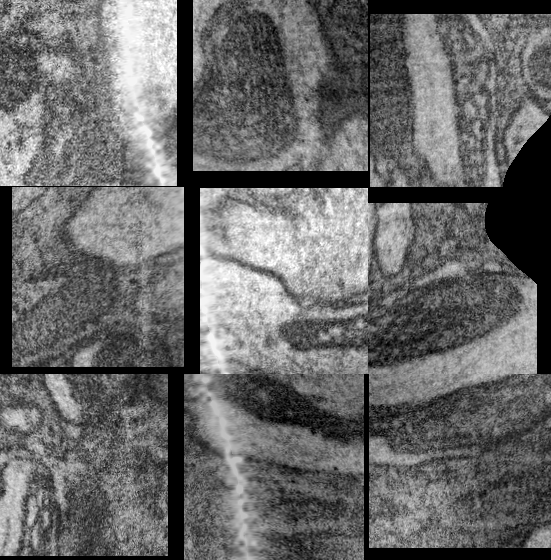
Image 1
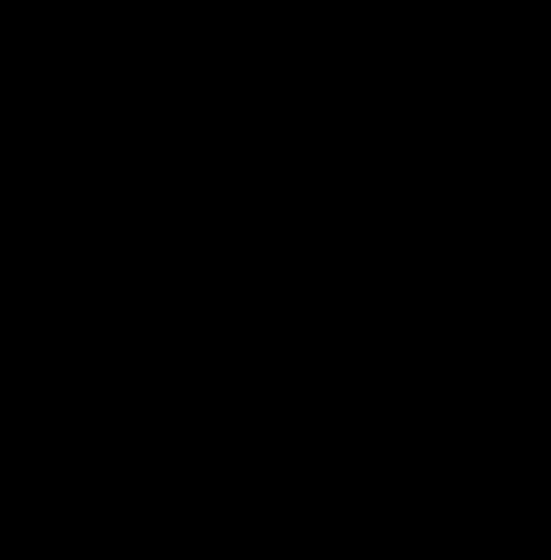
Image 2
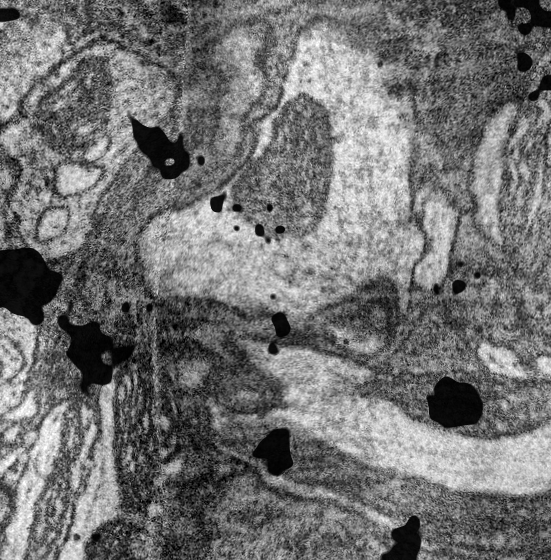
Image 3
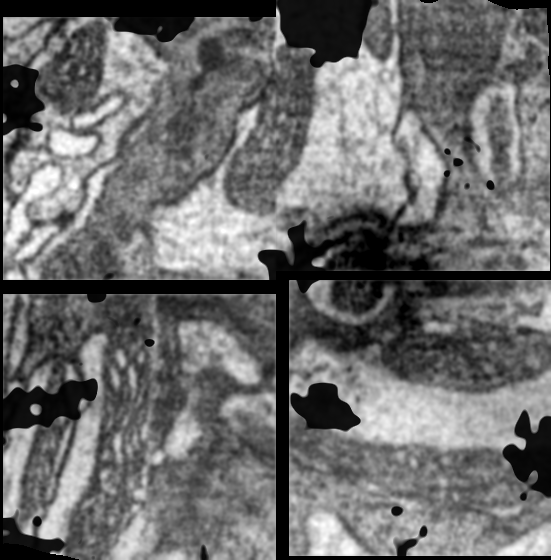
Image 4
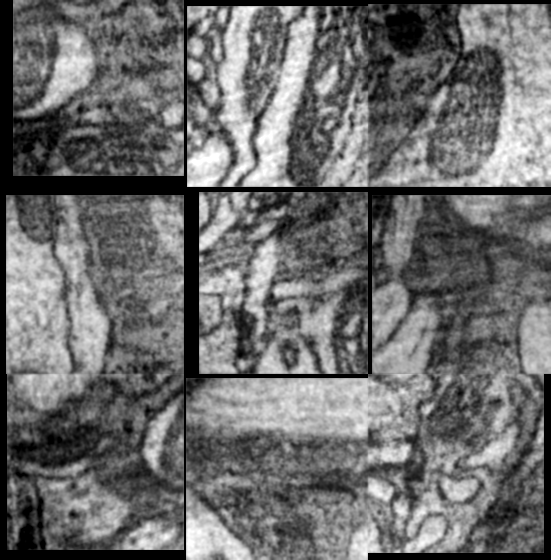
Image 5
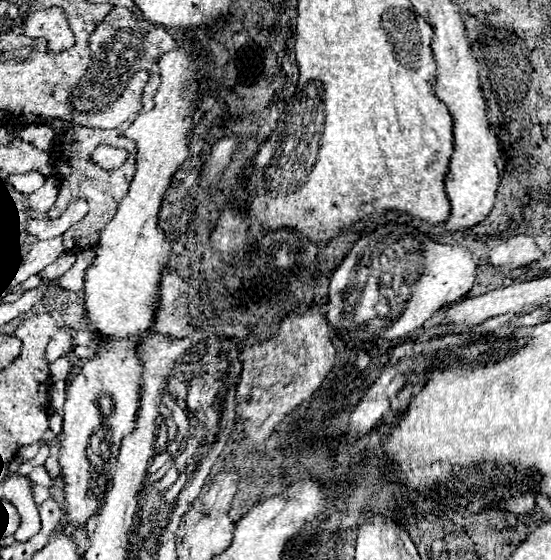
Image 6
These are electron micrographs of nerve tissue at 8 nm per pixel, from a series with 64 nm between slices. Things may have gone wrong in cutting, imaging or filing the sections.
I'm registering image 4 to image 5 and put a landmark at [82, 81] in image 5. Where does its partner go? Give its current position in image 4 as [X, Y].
[418, 298]

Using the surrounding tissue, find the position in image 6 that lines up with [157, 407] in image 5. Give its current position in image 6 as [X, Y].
[338, 268]

